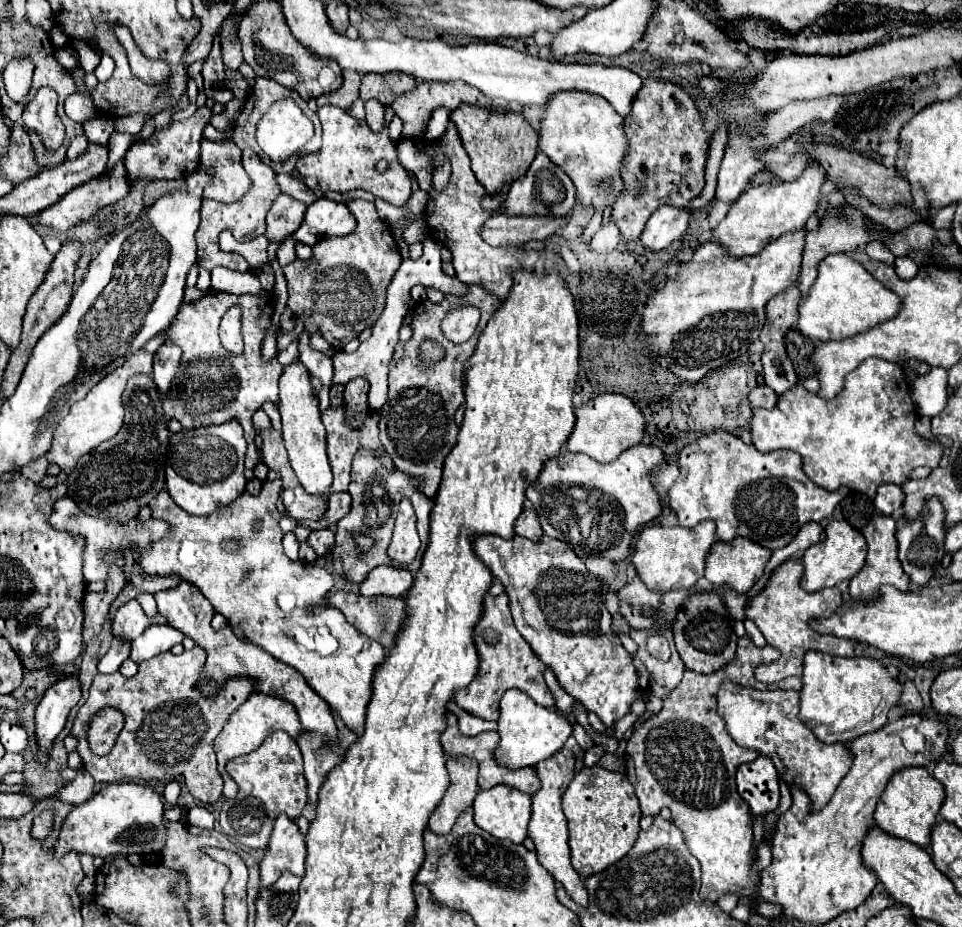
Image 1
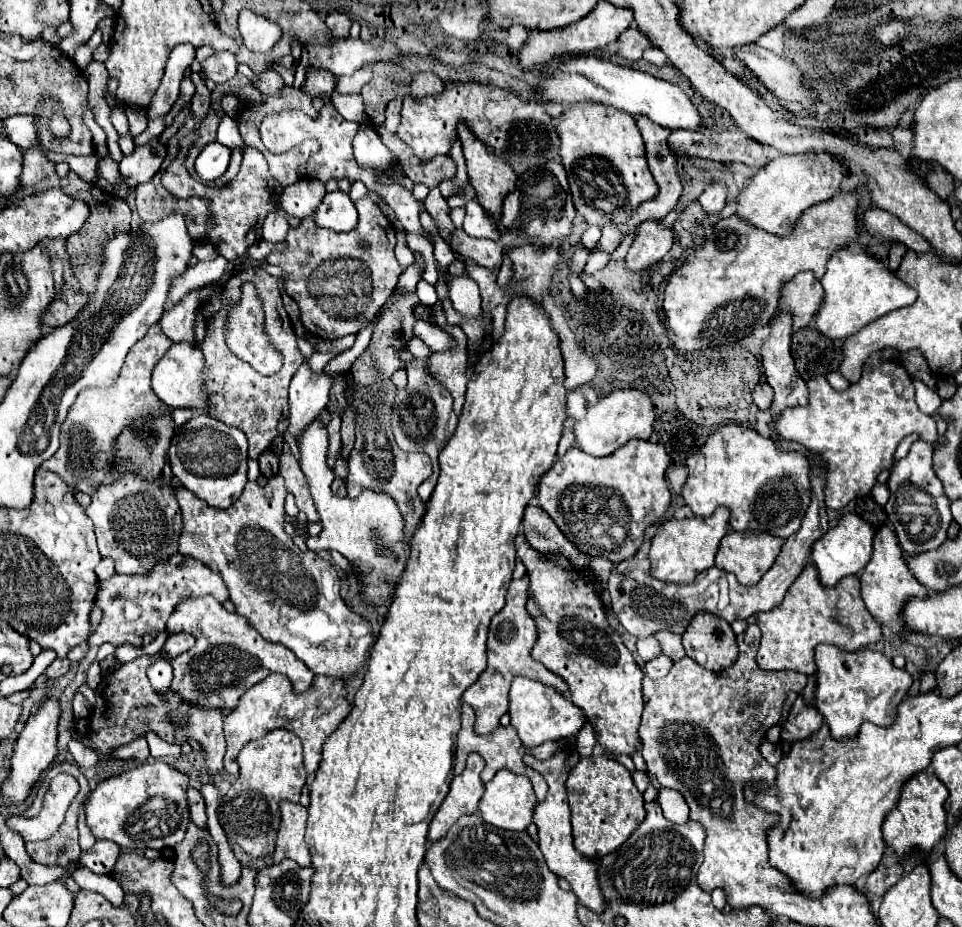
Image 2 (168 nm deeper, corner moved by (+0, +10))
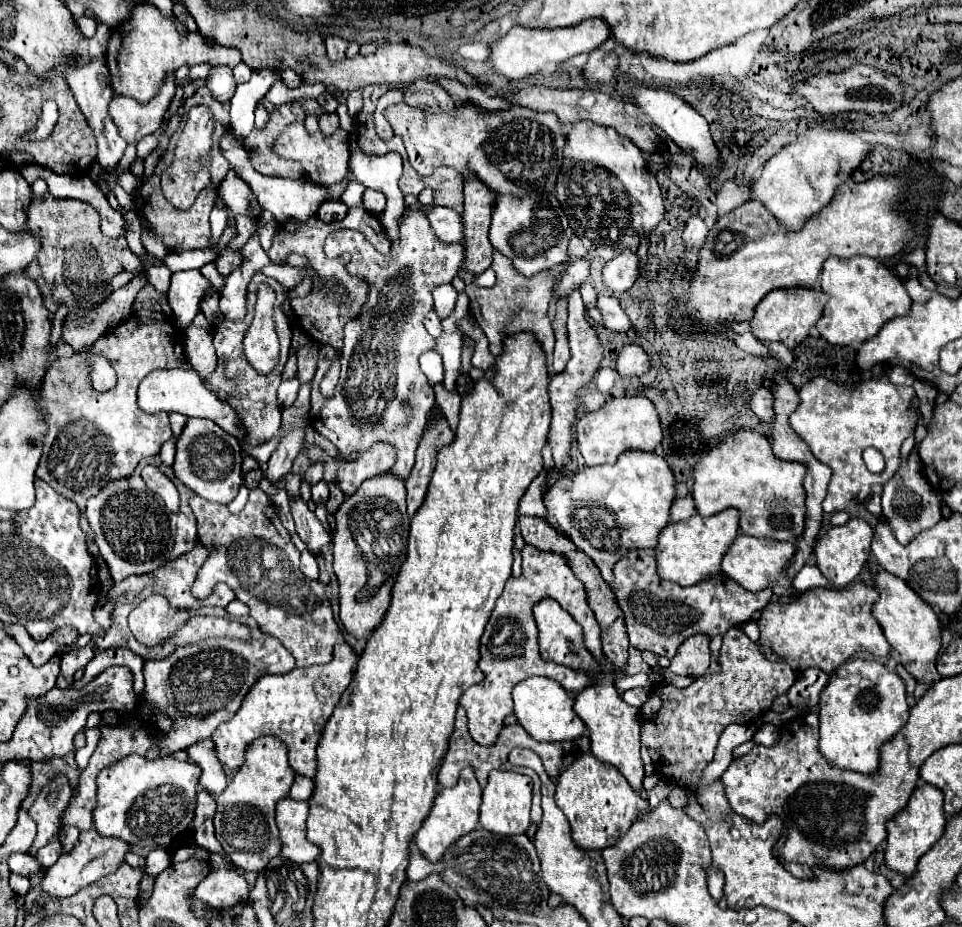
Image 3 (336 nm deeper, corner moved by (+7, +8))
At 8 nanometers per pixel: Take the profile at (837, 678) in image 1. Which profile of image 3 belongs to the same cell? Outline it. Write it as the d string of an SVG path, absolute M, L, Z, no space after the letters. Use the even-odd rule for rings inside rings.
M847 660L831 676L819 698L819 748L839 768L873 774L879 766L879 746L901 730L909 718L905 682L887 666L865 660Z

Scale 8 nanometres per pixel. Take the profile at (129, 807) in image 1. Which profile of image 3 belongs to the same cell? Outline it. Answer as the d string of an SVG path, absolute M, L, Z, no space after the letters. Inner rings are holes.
M137 754L107 766L97 776L97 804L93 808L95 830L107 838L119 838L129 846L169 848L193 822L199 774L199 766L191 762L175 758L147 760Z

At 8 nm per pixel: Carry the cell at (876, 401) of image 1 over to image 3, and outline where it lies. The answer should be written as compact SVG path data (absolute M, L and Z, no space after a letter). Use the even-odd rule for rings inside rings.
M885 374L859 384L859 388L857 386L853 386L853 388L851 386L839 386L839 384L835 384L835 382L831 382L823 376L807 382L801 388L801 404L789 416L789 424L799 434L799 438L809 446L813 456L819 458L821 462L825 462L827 466L831 466L831 470L833 470L829 492L827 492L827 498L823 500L823 510L827 514L845 510L853 502L863 502L871 494L873 484L883 484L897 470L897 466L899 466L899 448L901 448L903 440L907 438L909 428L917 420L917 414L909 408L913 396L915 396L915 390L911 386L895 386L895 384L889 382L889 378ZM869 446L873 446L877 450L883 450L883 456L885 456L885 462L887 462L885 472L881 472L881 474L867 472L867 466L865 466L861 454Z

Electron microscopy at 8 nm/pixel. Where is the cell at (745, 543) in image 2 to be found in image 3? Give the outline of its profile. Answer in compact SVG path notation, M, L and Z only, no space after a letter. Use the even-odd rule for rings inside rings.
M739 534L729 548L731 550L727 550L721 560L721 570L733 582L737 582L739 586L743 586L749 592L759 592L769 586L769 588L773 588L773 592L777 596L793 594L791 578L781 574L783 568L789 564L791 556L795 554L795 546L791 542L779 542L779 540L771 540L771 538L755 538L755 536Z

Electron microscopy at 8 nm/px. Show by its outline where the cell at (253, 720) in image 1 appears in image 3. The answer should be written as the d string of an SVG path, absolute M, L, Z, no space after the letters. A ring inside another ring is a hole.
M349 644L335 646L335 662L325 666L295 668L289 674L261 676L247 692L237 714L231 720L223 722L219 730L215 730L211 736L211 740L215 742L219 762L231 770L239 768L243 764L243 752L249 742L253 742L259 736L279 736L289 748L289 766L293 768L293 772L313 778L315 748L319 742L319 734L353 676L355 652L351 648L349 654L349 648L351 648Z

